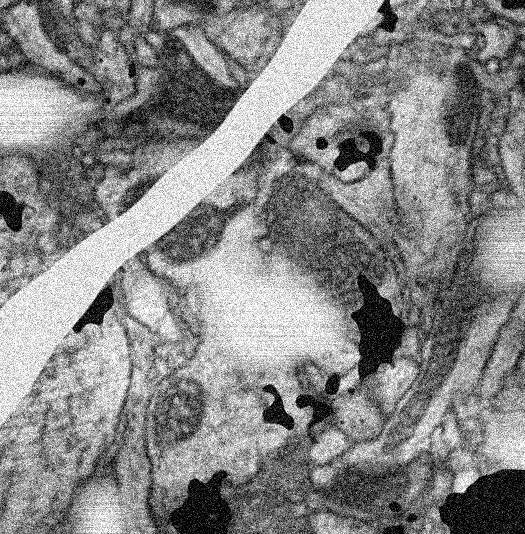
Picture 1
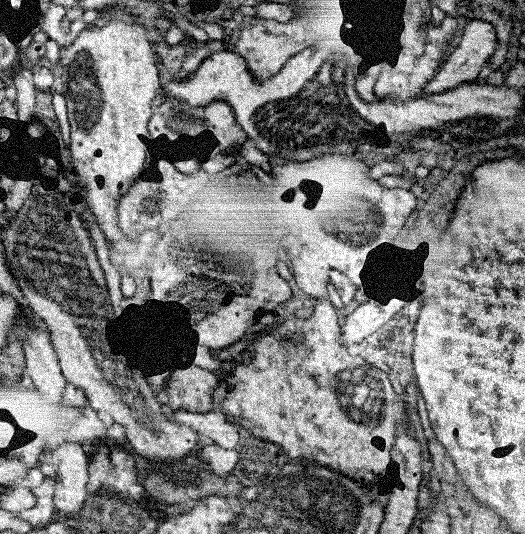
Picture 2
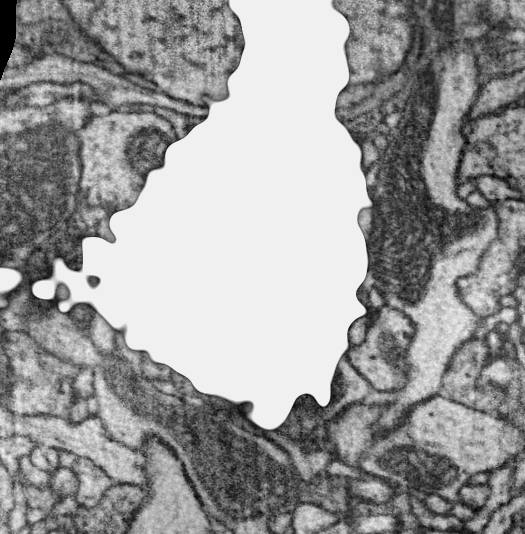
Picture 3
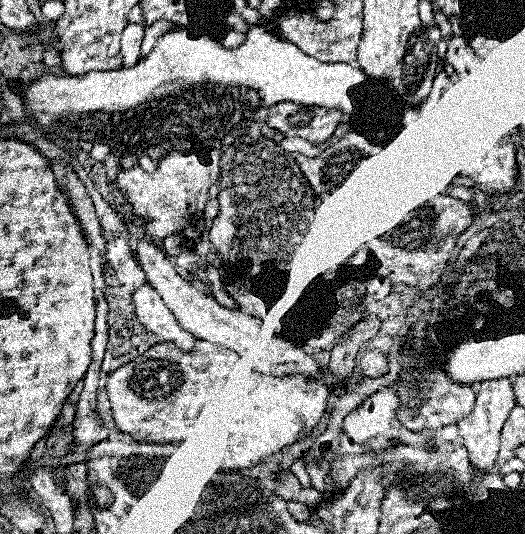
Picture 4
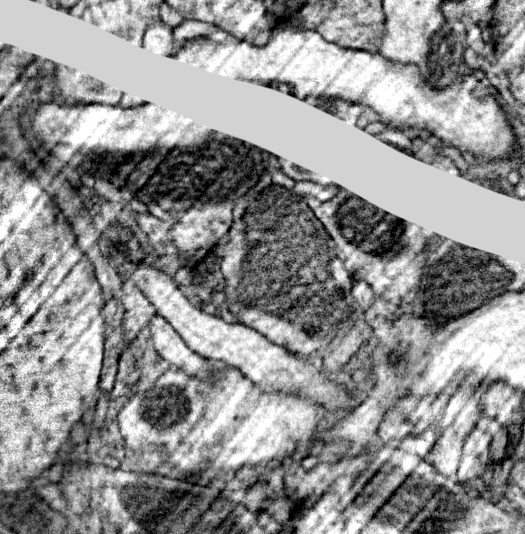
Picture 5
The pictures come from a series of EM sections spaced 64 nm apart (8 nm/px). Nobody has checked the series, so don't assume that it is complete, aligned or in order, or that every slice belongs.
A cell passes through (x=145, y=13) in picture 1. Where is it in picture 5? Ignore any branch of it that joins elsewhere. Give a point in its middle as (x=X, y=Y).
(x=158, y=43)

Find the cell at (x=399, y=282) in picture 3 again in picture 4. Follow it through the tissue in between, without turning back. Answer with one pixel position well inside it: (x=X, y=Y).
(x=187, y=93)

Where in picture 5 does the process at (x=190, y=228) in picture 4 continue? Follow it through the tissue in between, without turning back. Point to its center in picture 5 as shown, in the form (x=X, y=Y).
(x=190, y=231)

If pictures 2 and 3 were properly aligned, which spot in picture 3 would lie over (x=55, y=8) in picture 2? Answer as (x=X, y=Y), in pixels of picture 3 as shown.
(x=489, y=508)

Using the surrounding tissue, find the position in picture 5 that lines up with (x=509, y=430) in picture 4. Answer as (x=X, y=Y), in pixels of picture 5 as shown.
(x=472, y=446)

